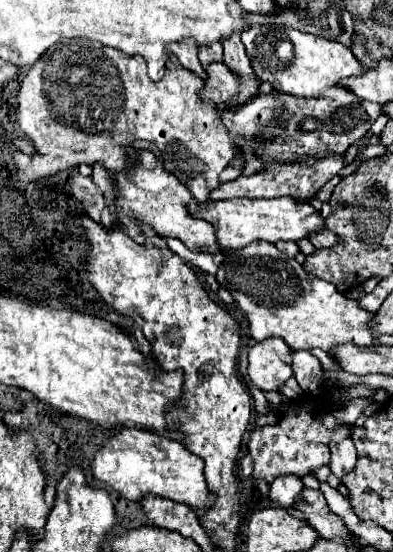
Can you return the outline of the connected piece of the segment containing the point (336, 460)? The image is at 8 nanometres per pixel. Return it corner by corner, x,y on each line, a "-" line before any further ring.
345,438
345,442
333,442
333,446
329,446
329,450
331,450
329,468
337,478
341,478
353,470
357,456
355,456
353,442
349,438

